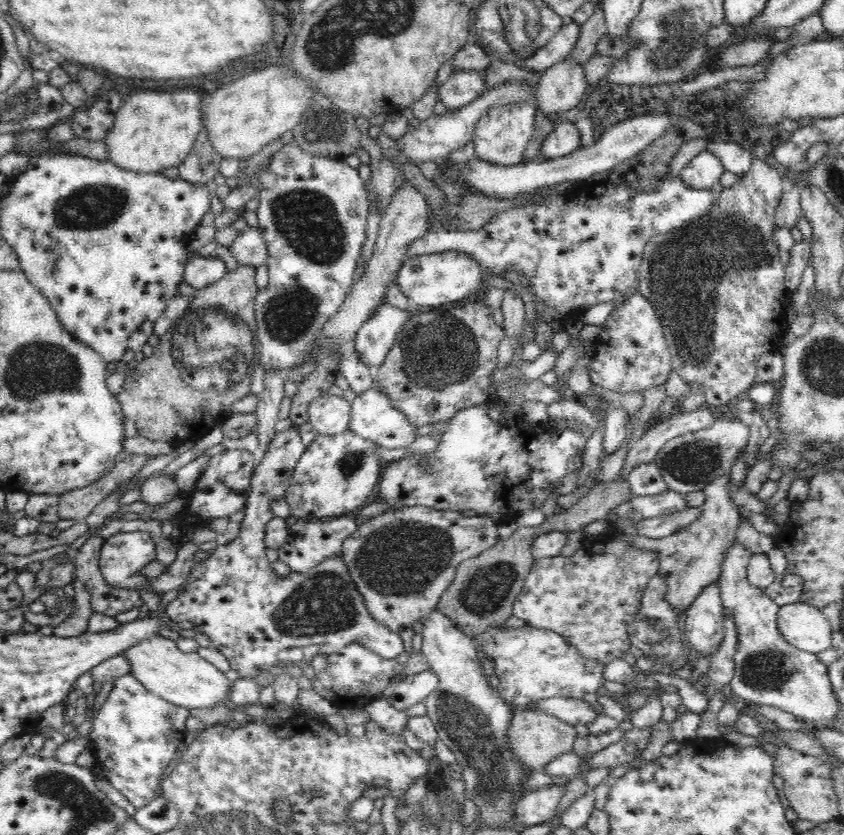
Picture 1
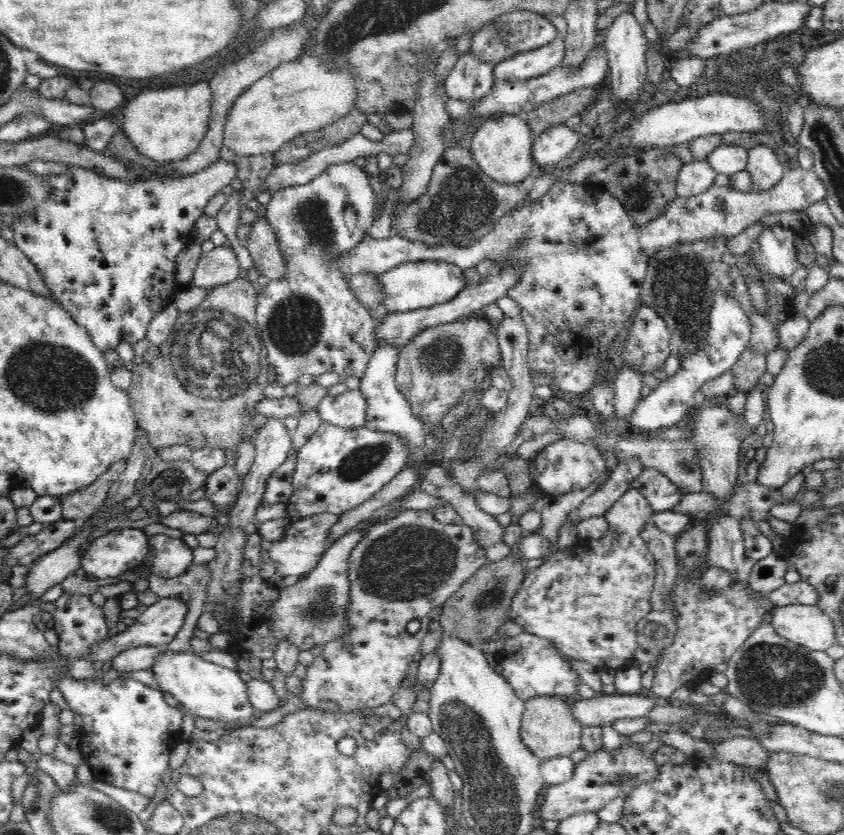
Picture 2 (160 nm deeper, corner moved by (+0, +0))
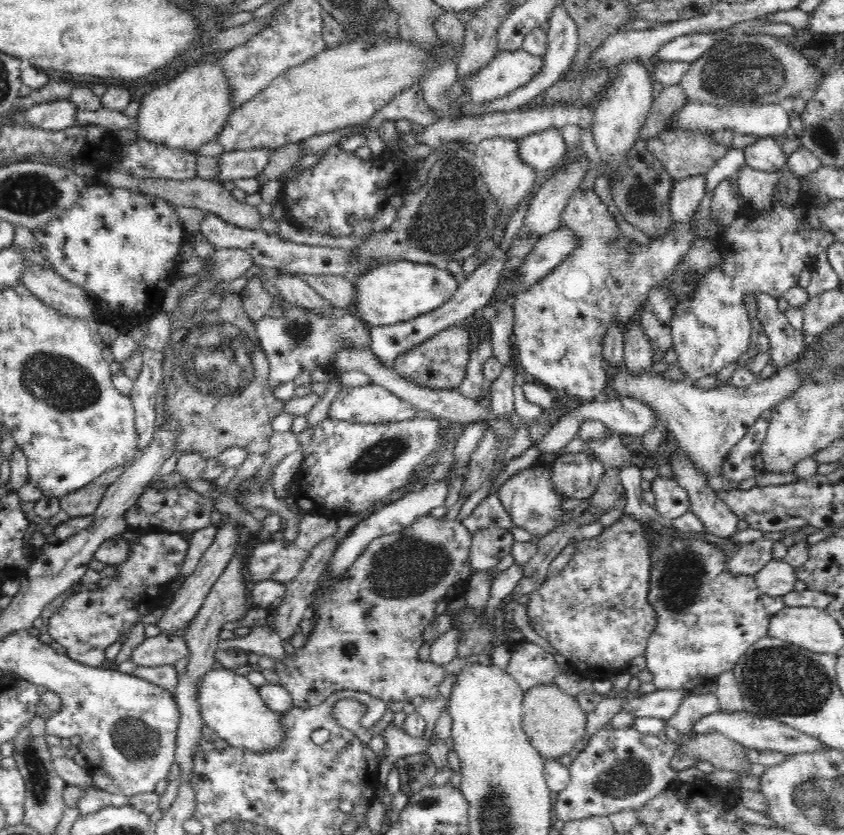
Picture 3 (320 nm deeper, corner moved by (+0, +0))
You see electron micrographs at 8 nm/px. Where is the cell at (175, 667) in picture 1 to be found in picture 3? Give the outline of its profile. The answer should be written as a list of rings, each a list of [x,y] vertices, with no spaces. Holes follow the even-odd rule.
[[[212,668],[198,684],[201,686],[199,706],[202,719],[222,740],[226,740],[229,746],[245,748],[250,752],[264,752],[264,750],[268,752],[276,750],[282,744],[284,740],[284,727],[280,723],[282,716],[267,708],[259,688],[254,687],[246,676],[238,676],[229,669]]]

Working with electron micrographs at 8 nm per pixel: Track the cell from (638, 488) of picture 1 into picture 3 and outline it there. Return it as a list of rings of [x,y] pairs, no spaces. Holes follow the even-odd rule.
[[[660,474],[652,480],[651,490],[654,491],[656,502],[654,507],[667,522],[690,511],[689,494],[676,479],[669,474]]]

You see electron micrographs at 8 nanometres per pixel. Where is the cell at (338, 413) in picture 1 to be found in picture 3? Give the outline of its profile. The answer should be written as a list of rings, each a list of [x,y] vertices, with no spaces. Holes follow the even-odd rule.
[[[380,384],[342,386],[329,407],[329,416],[362,424],[412,420],[416,409]]]

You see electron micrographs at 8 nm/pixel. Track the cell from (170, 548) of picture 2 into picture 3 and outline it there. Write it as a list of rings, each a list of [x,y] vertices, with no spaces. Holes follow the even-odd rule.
[[[152,532],[140,535],[129,546],[130,554],[123,563],[112,565],[118,576],[101,578],[100,590],[88,588],[70,595],[49,618],[48,634],[67,649],[67,656],[80,664],[96,668],[103,662],[105,648],[122,635],[128,637],[146,612],[156,613],[163,607],[160,598],[181,574],[189,549],[189,540],[182,533]]]

